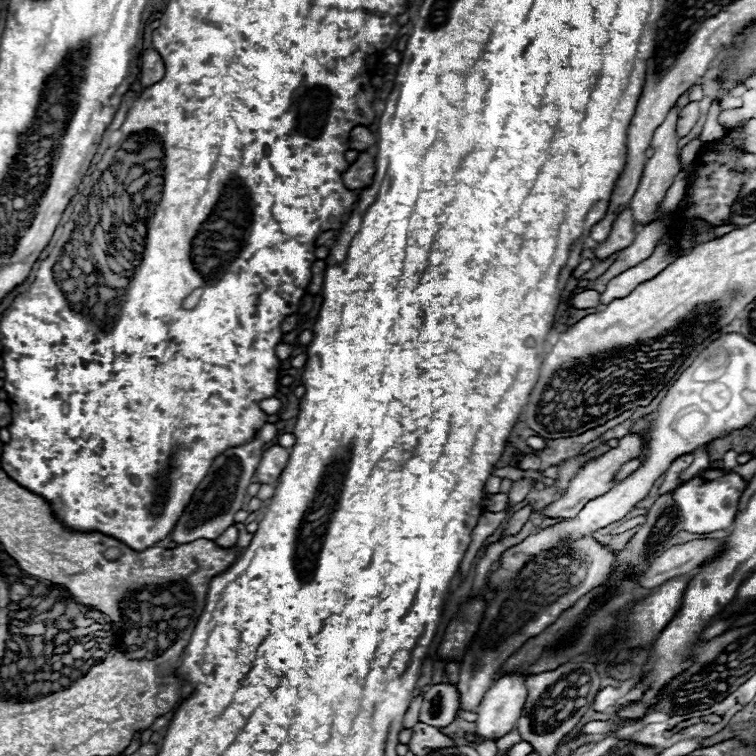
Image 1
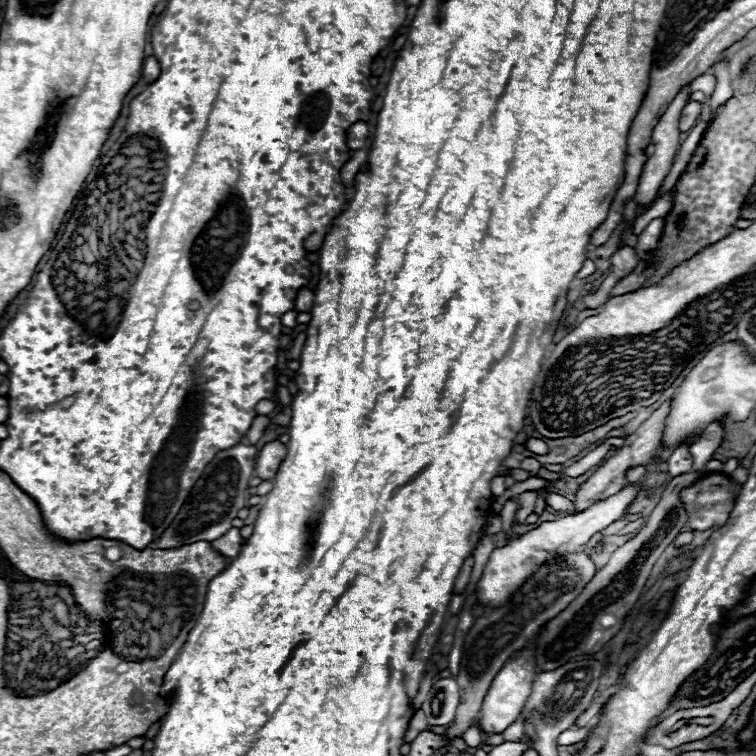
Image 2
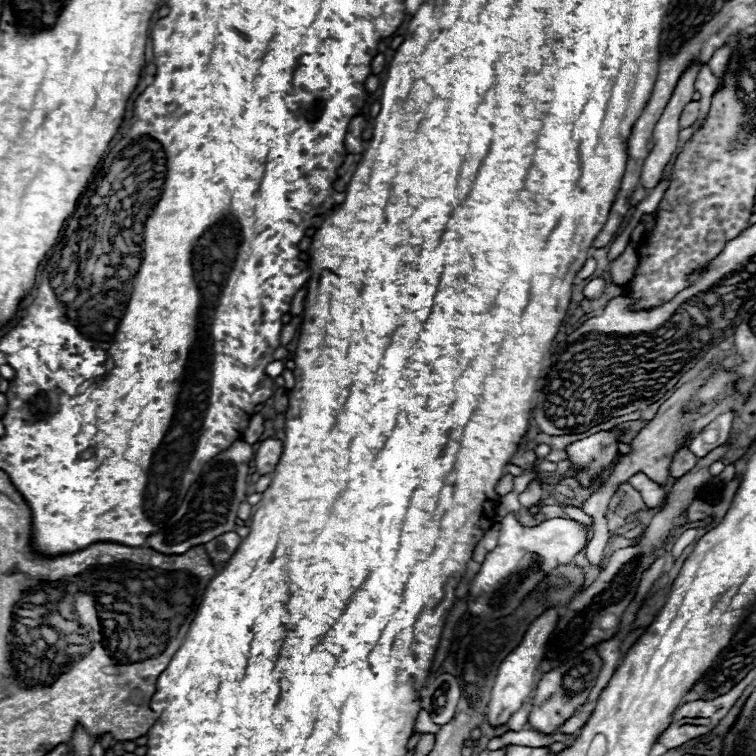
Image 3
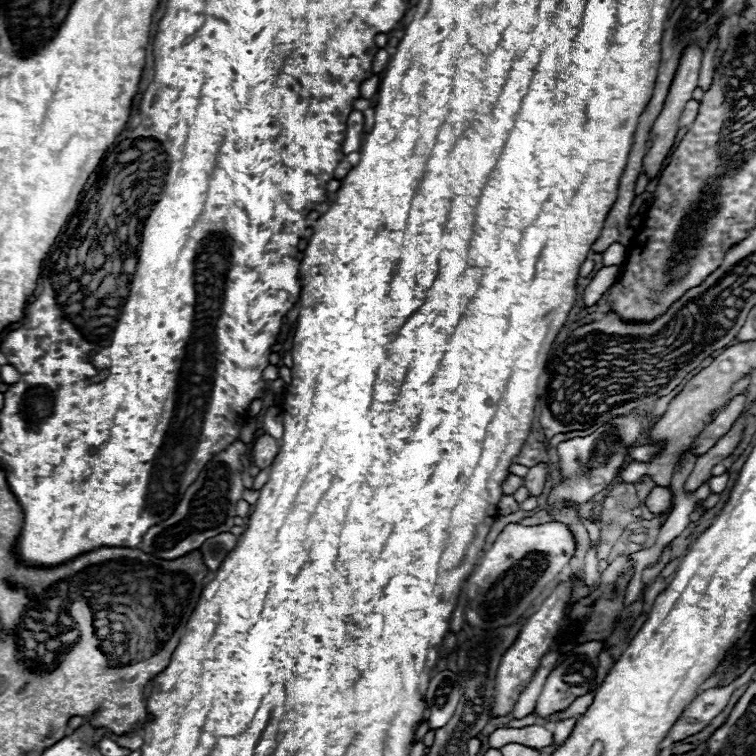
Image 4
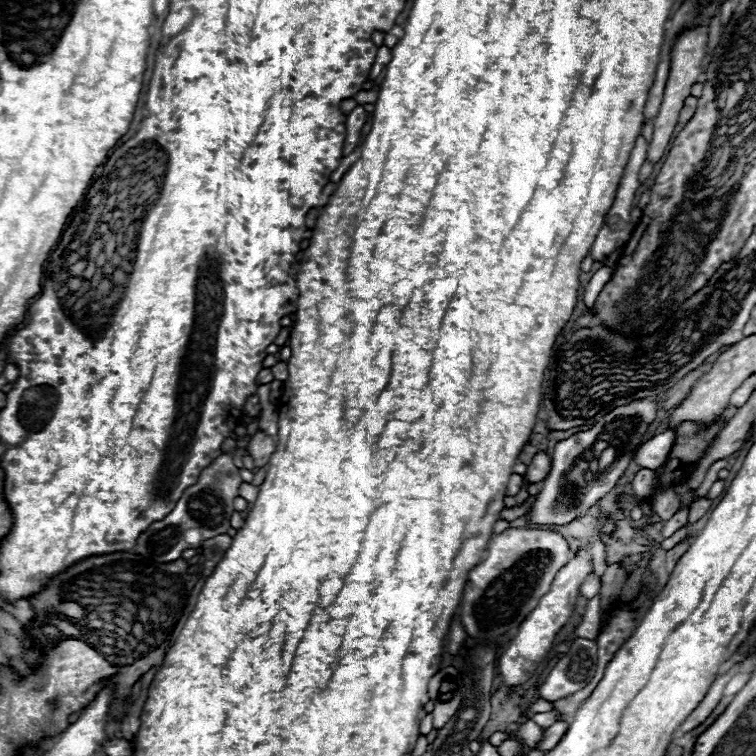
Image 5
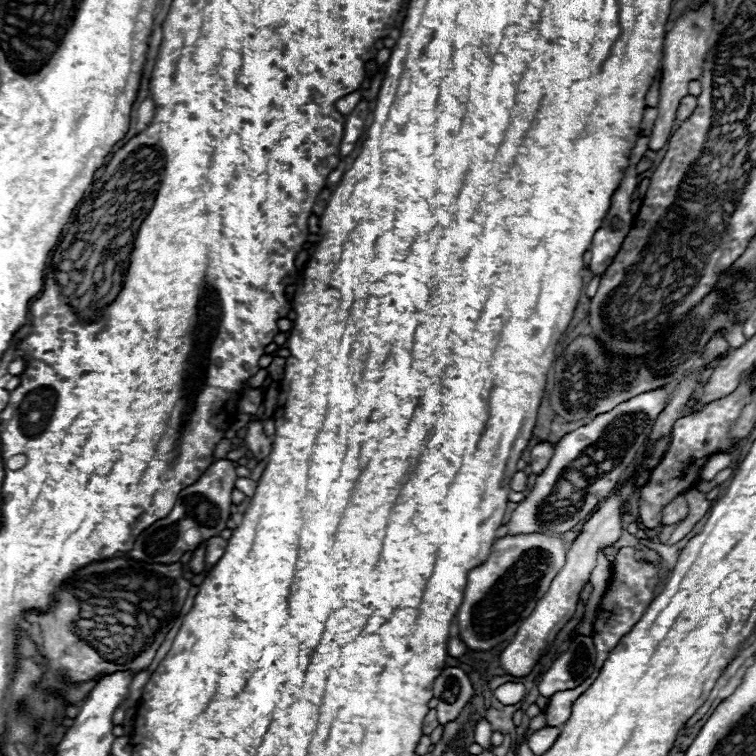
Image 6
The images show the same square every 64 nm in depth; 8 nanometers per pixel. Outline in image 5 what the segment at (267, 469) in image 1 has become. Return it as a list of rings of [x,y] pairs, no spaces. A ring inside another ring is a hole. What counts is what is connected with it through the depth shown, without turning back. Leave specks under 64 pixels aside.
[[[256,432],[250,440],[250,446],[248,446],[248,452],[252,454],[254,458],[254,464],[260,468],[260,466],[266,466],[270,456],[274,454],[276,450],[276,440],[264,432]]]

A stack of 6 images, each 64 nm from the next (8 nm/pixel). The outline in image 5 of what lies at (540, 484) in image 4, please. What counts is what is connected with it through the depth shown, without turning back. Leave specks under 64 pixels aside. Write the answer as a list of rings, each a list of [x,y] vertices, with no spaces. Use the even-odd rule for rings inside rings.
[[[540,452],[534,456],[532,464],[528,466],[528,472],[526,472],[526,482],[528,484],[538,484],[542,482],[546,476],[548,476],[548,470],[550,470],[550,458]]]

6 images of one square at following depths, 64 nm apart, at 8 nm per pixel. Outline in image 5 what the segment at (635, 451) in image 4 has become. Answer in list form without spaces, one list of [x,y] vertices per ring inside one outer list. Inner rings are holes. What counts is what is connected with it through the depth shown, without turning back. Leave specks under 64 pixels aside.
[[[666,430],[646,441],[635,453],[637,463],[651,470],[660,467],[665,462],[674,440],[675,433]]]

